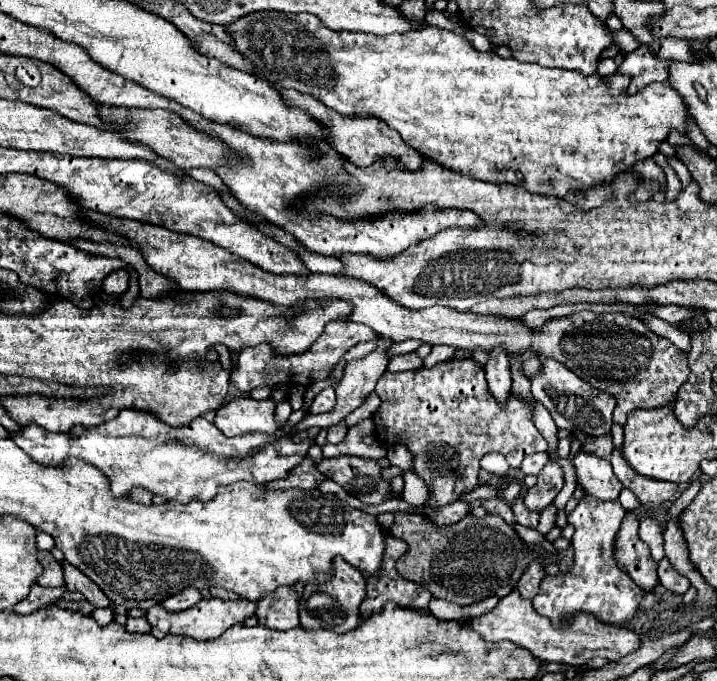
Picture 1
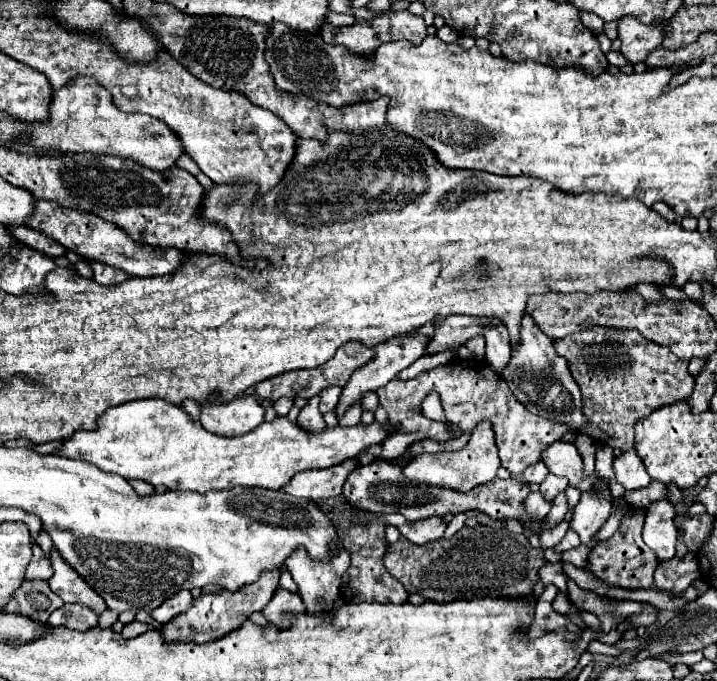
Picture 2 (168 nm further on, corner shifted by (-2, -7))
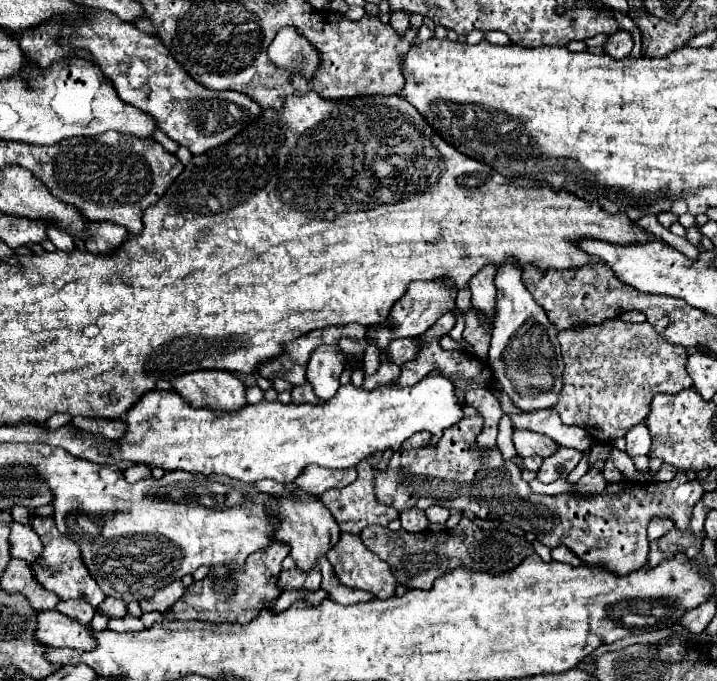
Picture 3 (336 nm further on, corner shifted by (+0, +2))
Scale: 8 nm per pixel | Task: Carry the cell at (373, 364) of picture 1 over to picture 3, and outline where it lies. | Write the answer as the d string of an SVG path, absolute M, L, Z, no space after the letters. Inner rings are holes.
M430 280L430 282L410 282L406 294L392 306L390 310L390 322L392 326L374 326L368 330L368 336L380 346L380 350L384 352L384 346L388 346L388 342L396 340L396 338L406 338L410 334L424 334L424 330L428 330L442 314L450 312L456 304L456 292L454 292L454 284L448 280Z

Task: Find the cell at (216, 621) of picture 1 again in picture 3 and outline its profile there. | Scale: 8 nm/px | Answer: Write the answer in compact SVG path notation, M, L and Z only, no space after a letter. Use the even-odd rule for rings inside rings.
M272 542L272 546L254 552L246 558L244 572L232 570L230 566L210 568L208 576L200 582L194 582L186 588L186 594L172 606L176 620L200 620L212 624L248 624L262 610L270 610L276 598L282 594L278 588L278 576L282 570L282 560L288 556L290 546L282 542Z

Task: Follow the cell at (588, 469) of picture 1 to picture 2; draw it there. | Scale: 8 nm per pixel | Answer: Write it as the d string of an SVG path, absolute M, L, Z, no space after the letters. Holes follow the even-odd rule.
M558 441L558 443L550 445L546 449L546 455L542 455L542 461L550 469L550 473L566 477L570 481L570 485L580 491L586 491L586 493L596 491L594 483L598 483L598 481L602 481L606 487L610 485L610 481L600 477L598 473L588 475L584 471L584 461L582 461L576 445L572 445L572 443Z

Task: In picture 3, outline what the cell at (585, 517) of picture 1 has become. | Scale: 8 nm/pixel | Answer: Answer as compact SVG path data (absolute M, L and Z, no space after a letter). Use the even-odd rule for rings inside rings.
M590 468L578 482L576 482L576 490L578 494L600 494L604 488L606 488L606 480L602 476L600 470L596 468Z

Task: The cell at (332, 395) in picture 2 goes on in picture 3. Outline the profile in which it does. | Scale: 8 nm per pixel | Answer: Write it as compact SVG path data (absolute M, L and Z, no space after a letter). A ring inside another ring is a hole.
M318 346L308 360L306 378L314 386L314 392L320 400L328 400L336 394L340 374L346 366L346 356L336 346Z

